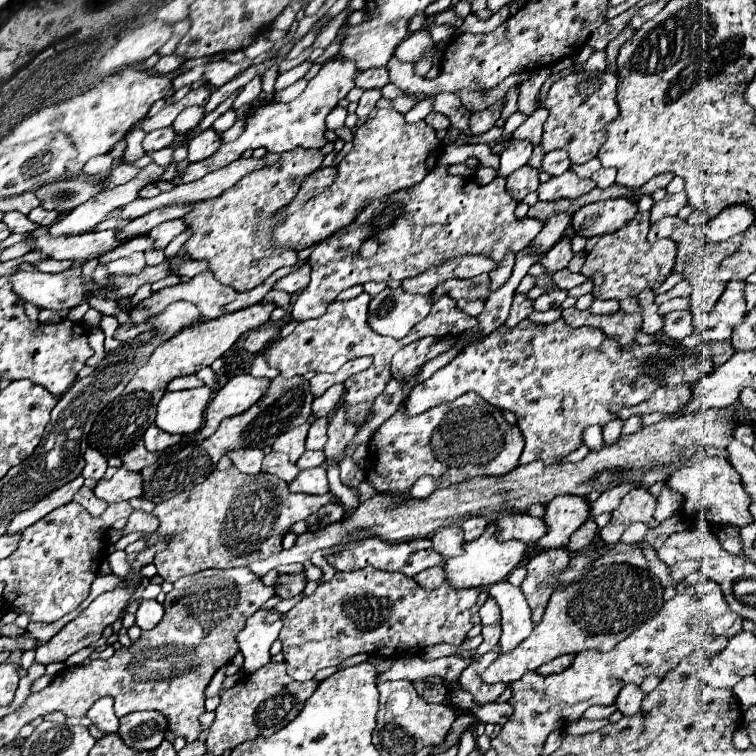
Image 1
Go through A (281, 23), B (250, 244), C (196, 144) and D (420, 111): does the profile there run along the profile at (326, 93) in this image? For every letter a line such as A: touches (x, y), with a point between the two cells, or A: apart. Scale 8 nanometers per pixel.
A: apart
B: touches (300, 146)
C: touches (208, 156)
D: apart

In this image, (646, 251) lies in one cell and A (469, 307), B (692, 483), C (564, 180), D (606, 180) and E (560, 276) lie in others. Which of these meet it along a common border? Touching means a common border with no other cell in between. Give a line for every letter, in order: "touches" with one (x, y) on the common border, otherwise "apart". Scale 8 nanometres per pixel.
A: apart
B: apart
C: apart
D: apart
E: touches (585, 275)

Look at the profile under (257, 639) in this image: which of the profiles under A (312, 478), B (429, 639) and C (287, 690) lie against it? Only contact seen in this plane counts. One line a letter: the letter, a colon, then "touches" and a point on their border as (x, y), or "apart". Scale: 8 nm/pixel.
A: apart
B: touches (281, 628)
C: touches (258, 668)

